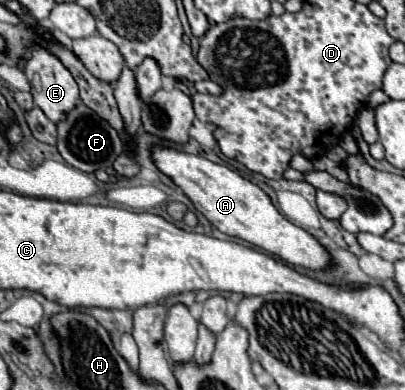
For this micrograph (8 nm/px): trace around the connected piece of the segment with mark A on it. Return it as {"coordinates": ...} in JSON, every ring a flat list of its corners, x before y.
{"coordinates":[[166,146,152,148,152,162,190,198,194,208,202,212,208,218,208,222,214,224,220,232,246,240,292,266,318,270,332,264,328,250,312,234,308,234,300,226,286,220,274,208,274,204,270,202,268,194,262,188,242,178,238,172,230,170,228,166,210,162,202,156,194,156,176,148,166,148]]}

